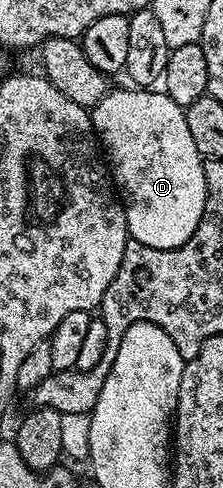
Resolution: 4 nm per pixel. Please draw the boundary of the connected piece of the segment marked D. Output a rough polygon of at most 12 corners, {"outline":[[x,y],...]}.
{"outline":[[110,88],[93,132],[130,238],[195,235],[205,161],[182,106]]}

